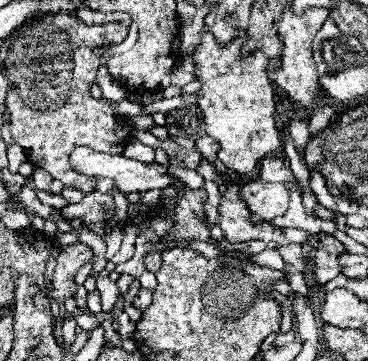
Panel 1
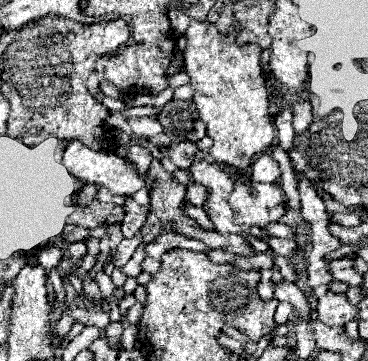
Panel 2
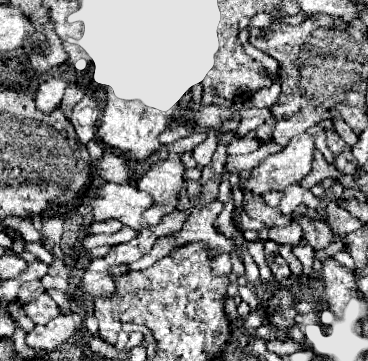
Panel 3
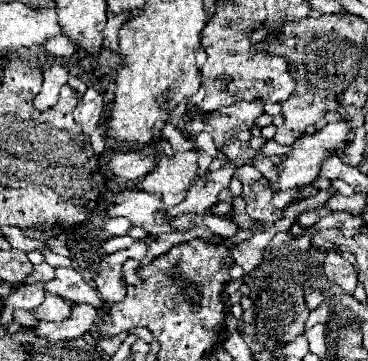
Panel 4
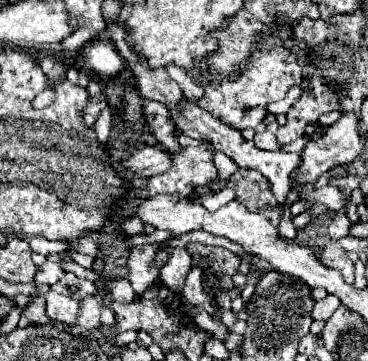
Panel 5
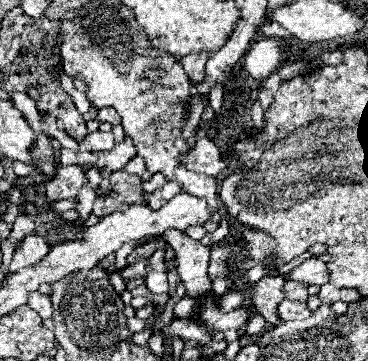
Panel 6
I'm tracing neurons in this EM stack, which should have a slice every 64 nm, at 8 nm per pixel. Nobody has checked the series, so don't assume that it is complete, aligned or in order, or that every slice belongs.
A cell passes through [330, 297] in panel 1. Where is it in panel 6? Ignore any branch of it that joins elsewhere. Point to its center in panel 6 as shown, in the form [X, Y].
[289, 311]

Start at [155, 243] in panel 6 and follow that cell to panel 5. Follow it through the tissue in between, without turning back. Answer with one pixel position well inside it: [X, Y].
[224, 261]

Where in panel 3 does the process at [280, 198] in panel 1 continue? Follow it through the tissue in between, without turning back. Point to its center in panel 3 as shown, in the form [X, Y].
[121, 201]

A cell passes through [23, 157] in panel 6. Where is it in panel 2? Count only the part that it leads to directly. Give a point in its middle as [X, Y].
[102, 169]

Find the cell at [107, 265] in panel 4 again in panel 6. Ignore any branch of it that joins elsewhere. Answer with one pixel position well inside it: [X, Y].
[227, 303]

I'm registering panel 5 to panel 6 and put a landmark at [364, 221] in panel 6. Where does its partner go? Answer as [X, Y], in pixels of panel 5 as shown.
[3, 221]

